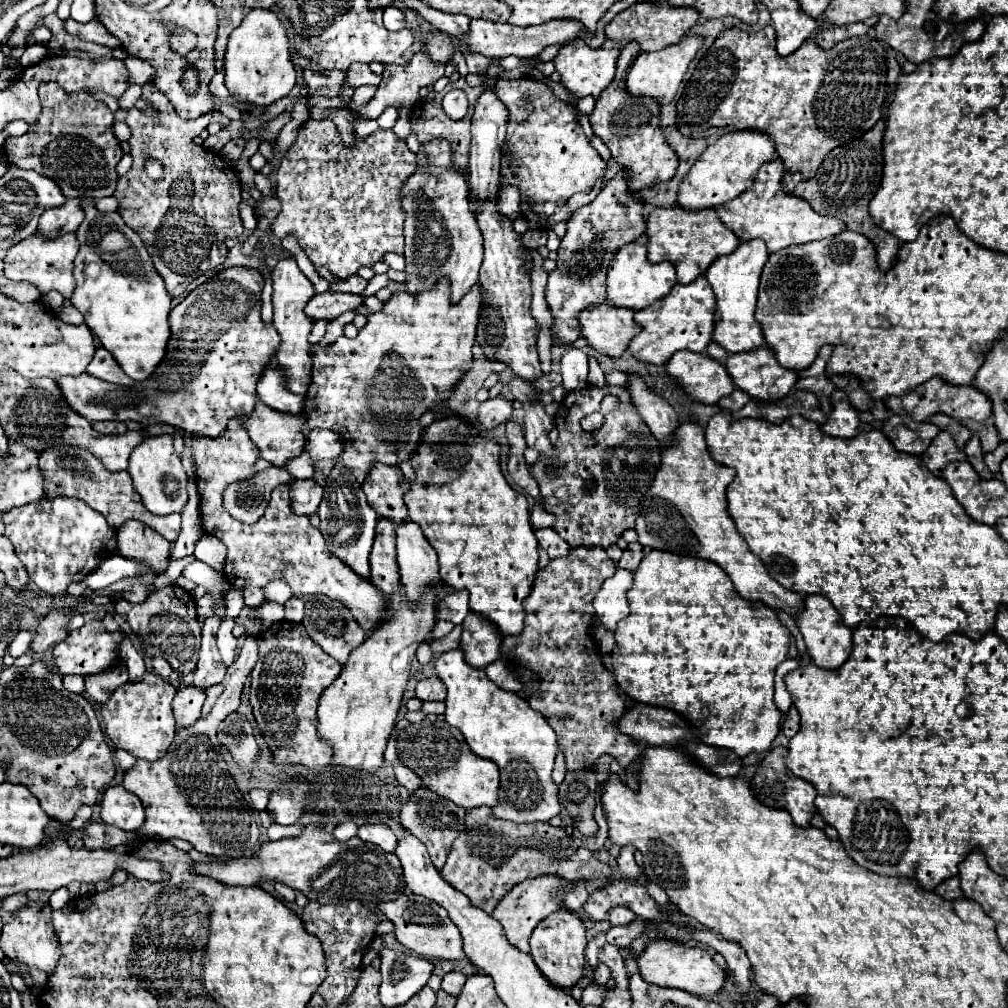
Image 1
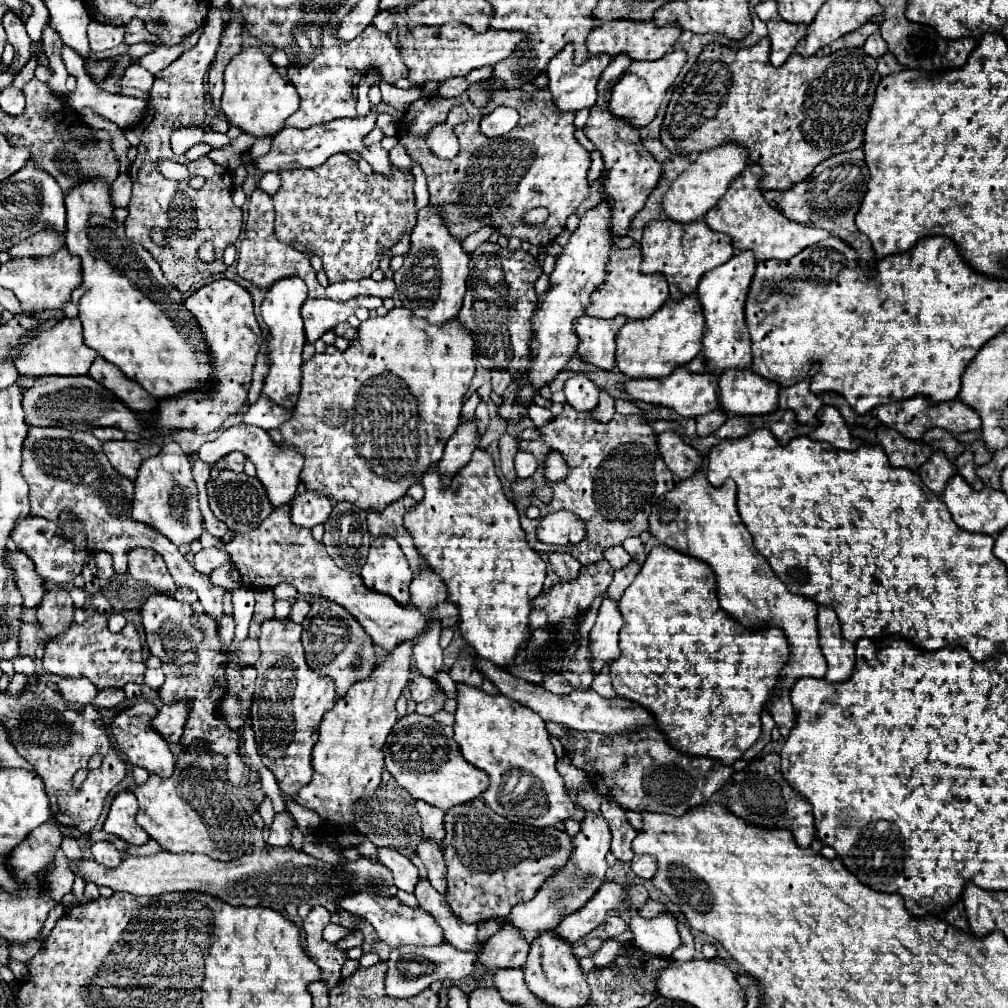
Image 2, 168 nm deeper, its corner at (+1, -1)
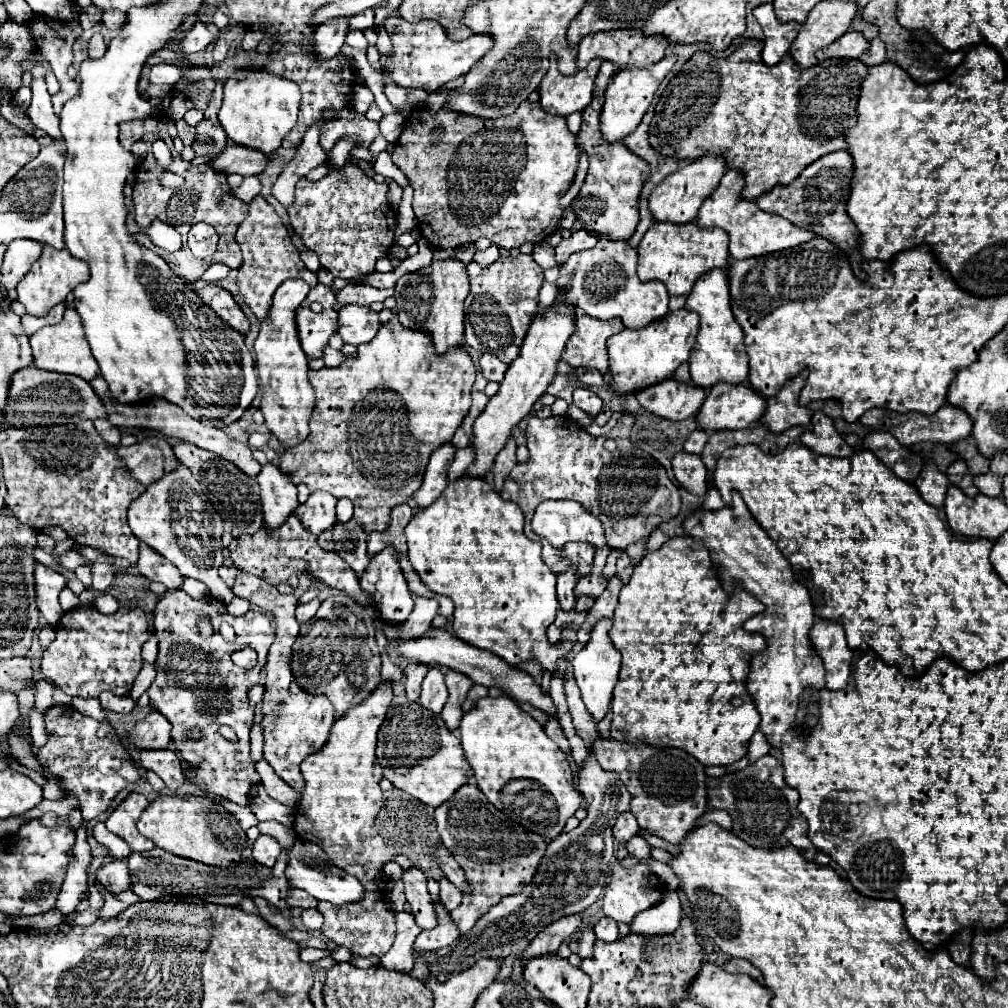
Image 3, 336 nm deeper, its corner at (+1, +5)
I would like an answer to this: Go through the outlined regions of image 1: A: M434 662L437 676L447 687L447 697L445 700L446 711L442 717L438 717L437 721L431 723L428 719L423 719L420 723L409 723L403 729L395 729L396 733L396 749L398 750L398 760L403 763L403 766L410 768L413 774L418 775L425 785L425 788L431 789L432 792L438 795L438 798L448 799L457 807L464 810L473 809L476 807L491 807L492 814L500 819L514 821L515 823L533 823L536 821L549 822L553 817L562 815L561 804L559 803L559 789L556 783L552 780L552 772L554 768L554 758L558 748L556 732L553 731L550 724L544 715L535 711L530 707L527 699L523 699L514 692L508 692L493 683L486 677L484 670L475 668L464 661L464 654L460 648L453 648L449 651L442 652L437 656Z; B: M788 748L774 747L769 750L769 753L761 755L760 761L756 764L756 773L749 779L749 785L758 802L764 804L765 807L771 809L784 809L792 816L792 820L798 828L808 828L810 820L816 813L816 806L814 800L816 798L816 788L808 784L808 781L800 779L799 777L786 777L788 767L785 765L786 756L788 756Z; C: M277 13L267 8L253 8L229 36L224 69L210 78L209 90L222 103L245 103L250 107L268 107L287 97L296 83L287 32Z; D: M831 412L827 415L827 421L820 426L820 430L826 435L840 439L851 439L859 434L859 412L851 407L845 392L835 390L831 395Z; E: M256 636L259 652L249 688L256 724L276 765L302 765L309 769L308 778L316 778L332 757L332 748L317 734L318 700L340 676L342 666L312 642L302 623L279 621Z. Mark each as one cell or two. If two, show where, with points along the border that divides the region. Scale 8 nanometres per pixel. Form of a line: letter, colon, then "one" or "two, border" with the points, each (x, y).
A: two, border (441, 717), (459, 731), (474, 753), (491, 760), (497, 767), (497, 802), (491, 807)
B: one
C: two, border (223, 69), (225, 86), (235, 102)
D: one
E: one

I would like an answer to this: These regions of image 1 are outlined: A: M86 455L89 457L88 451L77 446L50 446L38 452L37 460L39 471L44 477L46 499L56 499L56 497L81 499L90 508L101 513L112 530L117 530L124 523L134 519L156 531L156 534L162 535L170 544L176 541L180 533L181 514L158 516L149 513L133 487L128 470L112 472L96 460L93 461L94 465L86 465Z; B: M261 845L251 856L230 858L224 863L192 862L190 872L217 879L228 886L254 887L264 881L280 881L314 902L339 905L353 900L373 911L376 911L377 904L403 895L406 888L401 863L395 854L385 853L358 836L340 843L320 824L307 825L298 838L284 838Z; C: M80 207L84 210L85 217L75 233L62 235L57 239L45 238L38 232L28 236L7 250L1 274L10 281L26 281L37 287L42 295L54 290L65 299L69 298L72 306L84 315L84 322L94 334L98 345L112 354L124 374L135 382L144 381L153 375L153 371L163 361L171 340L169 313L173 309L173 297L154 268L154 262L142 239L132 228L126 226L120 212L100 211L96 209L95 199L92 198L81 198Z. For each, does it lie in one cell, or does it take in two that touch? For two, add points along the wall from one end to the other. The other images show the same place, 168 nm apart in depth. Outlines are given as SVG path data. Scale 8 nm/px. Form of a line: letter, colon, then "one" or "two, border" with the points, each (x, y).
A: one
B: one
C: two, border (75, 233), (75, 239), (78, 243), (72, 268), (75, 286), (69, 297)

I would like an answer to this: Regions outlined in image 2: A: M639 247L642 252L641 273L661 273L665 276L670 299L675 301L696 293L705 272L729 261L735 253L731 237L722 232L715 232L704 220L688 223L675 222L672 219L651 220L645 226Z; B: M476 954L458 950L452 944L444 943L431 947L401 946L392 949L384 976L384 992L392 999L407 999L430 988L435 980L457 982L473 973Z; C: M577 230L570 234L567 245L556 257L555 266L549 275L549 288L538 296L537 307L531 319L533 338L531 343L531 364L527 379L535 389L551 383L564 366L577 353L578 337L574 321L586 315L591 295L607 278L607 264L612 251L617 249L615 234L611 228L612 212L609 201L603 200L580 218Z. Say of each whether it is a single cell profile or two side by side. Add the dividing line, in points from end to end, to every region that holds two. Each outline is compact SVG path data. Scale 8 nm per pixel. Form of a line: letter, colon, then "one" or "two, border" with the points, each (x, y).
A: one
B: one
C: one

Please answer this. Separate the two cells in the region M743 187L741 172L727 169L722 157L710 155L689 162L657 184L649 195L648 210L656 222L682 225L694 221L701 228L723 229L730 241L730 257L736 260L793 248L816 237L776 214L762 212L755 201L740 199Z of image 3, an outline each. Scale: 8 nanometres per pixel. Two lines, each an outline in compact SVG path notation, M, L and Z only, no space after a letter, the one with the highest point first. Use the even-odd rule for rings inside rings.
M710 155L691 161L682 169L669 174L649 195L648 210L652 214L653 221L671 222L676 225L695 221L699 207L717 189L725 172L727 172L727 164L723 158Z
M727 169L717 189L699 207L696 220L694 221L701 228L716 227L716 229L723 229L728 234L730 257L732 259L742 260L764 256L764 254L799 246L799 244L809 242L816 237L815 233L800 229L792 225L788 220L776 216L776 214L762 212L756 206L755 201L740 199L743 187L743 174L738 172L738 170Z

